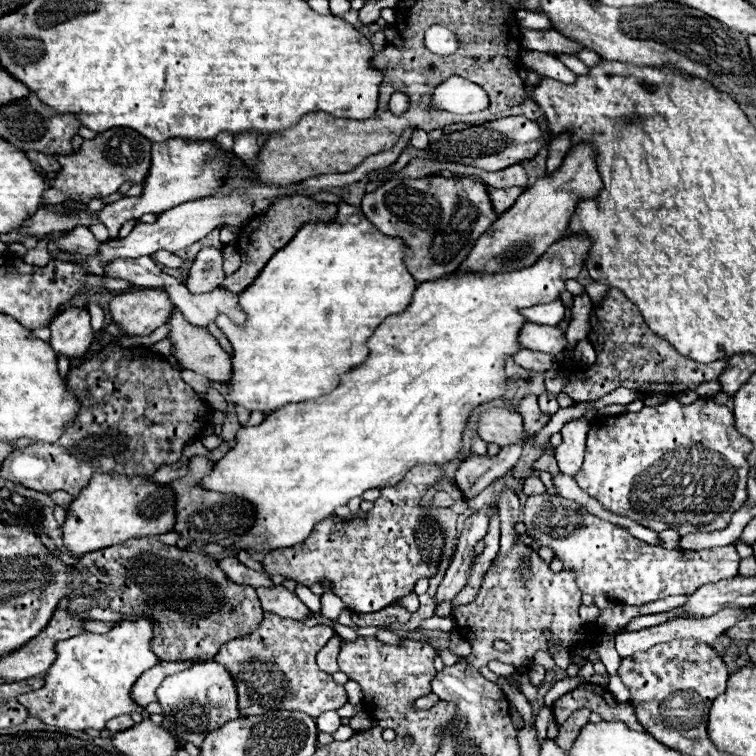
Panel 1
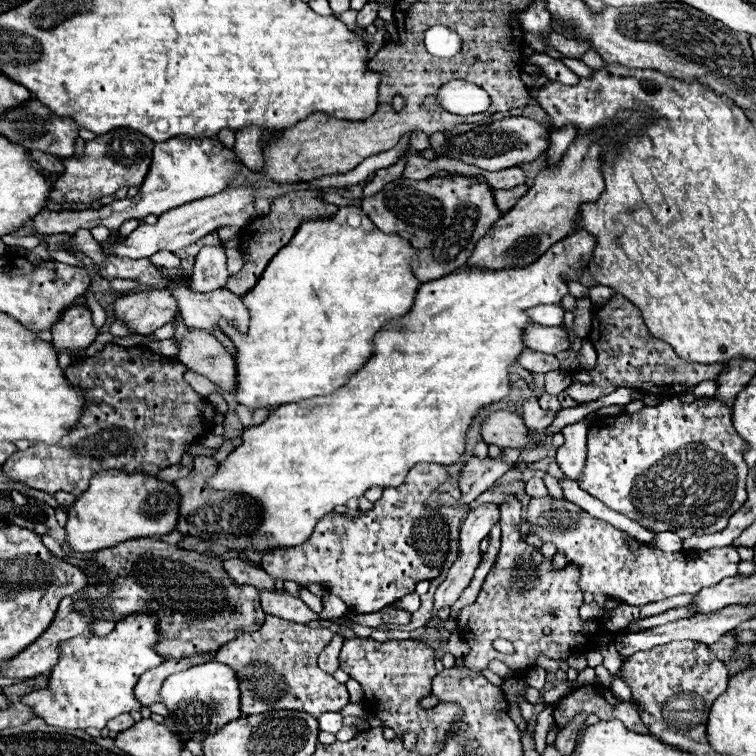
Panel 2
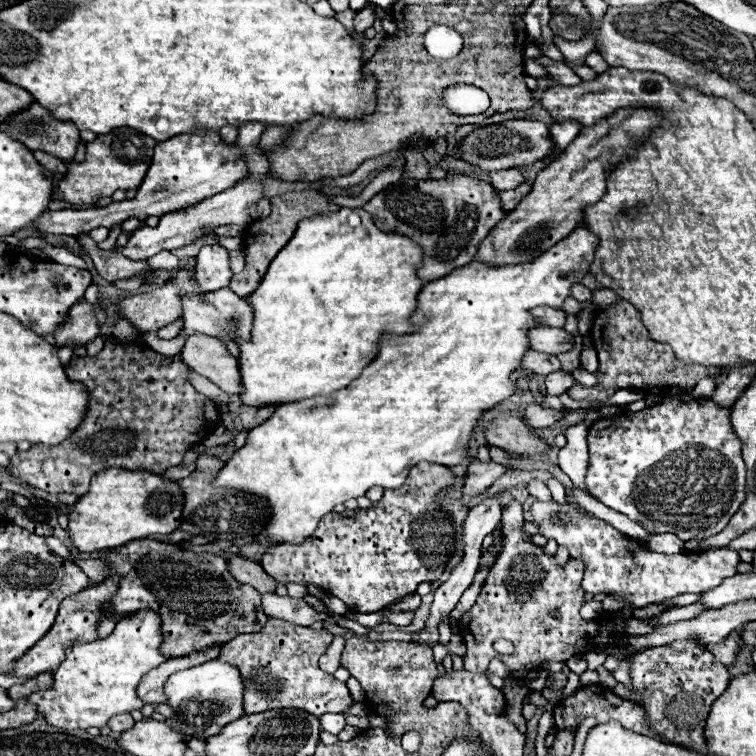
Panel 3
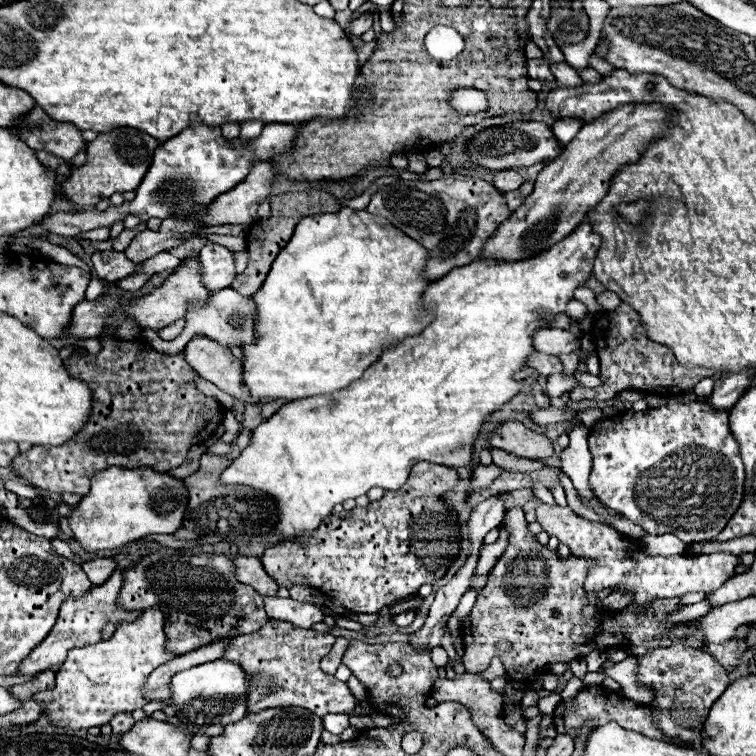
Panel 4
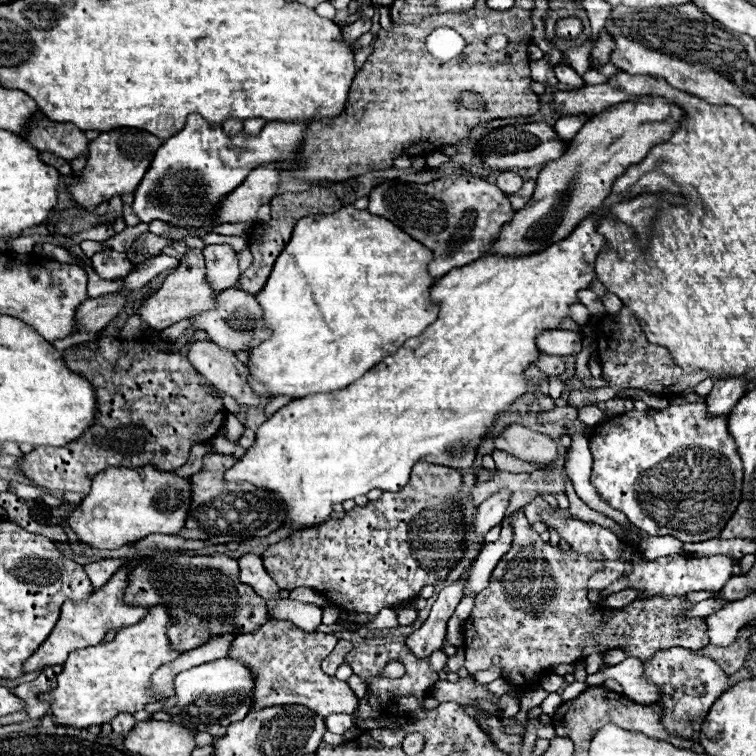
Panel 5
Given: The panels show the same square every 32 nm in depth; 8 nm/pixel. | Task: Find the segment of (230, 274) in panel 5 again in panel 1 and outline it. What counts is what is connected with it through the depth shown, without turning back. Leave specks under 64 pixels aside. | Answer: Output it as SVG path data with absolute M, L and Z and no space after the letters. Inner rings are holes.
M202 248L190 268L186 286L192 294L210 292L222 286L224 278L226 278L226 272L224 272L222 248Z

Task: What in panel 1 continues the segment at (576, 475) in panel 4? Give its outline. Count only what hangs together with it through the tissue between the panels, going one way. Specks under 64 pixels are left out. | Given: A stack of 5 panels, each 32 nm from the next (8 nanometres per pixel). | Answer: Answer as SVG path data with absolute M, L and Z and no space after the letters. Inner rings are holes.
M580 418L574 422L564 424L562 428L562 444L556 448L556 460L562 474L576 476L584 462L584 450L586 450L586 434L590 424Z

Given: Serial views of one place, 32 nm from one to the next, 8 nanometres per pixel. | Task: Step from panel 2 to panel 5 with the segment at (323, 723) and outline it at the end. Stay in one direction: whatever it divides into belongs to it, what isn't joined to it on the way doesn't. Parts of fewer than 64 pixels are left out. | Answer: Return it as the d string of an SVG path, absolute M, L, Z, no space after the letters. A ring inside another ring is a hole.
M330 714L326 718L326 728L334 734L344 734L354 726L354 716L352 714Z

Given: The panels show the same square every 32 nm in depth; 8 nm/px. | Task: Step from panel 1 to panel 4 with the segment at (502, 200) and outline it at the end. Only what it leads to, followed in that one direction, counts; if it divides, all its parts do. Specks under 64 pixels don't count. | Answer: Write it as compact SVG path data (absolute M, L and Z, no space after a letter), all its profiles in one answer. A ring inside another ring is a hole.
M524 182L516 192L508 192L508 194L504 194L504 198L506 198L506 204L512 208L512 210L516 210L516 208L520 208L520 204L524 204L524 200L528 198L528 194L532 192L532 188L534 188L534 182Z

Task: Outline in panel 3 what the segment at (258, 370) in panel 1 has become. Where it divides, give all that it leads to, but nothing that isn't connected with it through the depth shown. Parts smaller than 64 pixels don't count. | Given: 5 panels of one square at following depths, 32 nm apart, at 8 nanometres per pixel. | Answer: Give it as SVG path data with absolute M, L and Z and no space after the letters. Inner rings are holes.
M340 208L334 214L300 220L292 240L272 260L258 290L248 296L248 302L254 306L252 338L250 344L238 340L242 386L246 388L240 396L244 404L262 408L266 404L332 394L356 380L362 368L376 358L384 334L402 336L414 330L410 318L424 288L424 282L418 278L418 268L422 266L420 246L398 232L380 230L364 210L356 210L362 224L354 228L348 224L350 212L352 208Z

